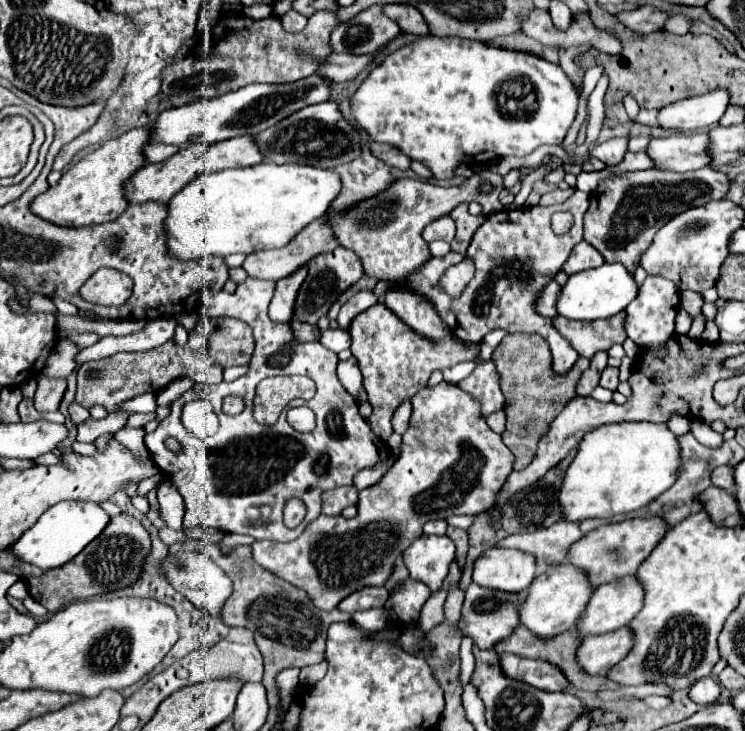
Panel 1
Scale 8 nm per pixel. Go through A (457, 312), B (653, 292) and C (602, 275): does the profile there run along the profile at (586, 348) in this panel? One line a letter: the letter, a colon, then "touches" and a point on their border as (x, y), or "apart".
A: touches (565, 337)
B: touches (623, 324)
C: touches (588, 320)

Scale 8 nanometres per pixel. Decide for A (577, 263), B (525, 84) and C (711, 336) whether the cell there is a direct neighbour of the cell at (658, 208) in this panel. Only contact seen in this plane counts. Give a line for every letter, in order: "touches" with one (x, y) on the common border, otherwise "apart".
A: touches (595, 249)
B: apart
C: apart

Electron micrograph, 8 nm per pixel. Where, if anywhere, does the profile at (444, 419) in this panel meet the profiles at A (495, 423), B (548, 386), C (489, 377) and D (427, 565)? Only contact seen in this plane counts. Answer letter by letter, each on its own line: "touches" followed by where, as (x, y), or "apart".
A: touches (491, 427)
B: touches (510, 450)
C: touches (475, 397)
D: touches (412, 543)

